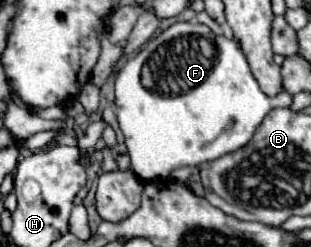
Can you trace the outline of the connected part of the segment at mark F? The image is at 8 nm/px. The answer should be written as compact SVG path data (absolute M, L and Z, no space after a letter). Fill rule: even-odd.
M200 23L170 25L158 37L150 39L136 57L128 59L116 79L116 117L132 159L132 171L142 181L166 179L172 169L186 165L194 167L242 149L250 143L264 115L274 107L290 105L290 101L292 97L286 91L278 97L264 95L252 77L238 41L214 35Z

